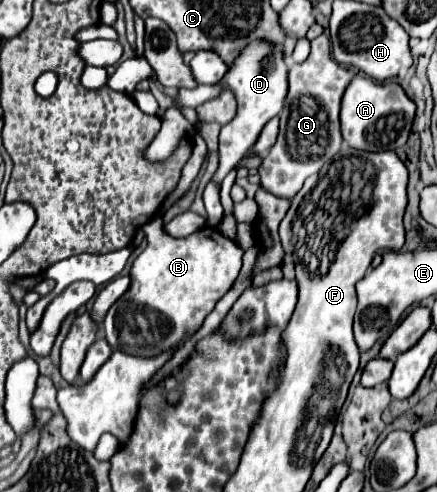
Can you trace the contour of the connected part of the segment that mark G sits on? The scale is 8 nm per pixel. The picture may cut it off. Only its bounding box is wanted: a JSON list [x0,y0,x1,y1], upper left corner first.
[259,34,355,198]

